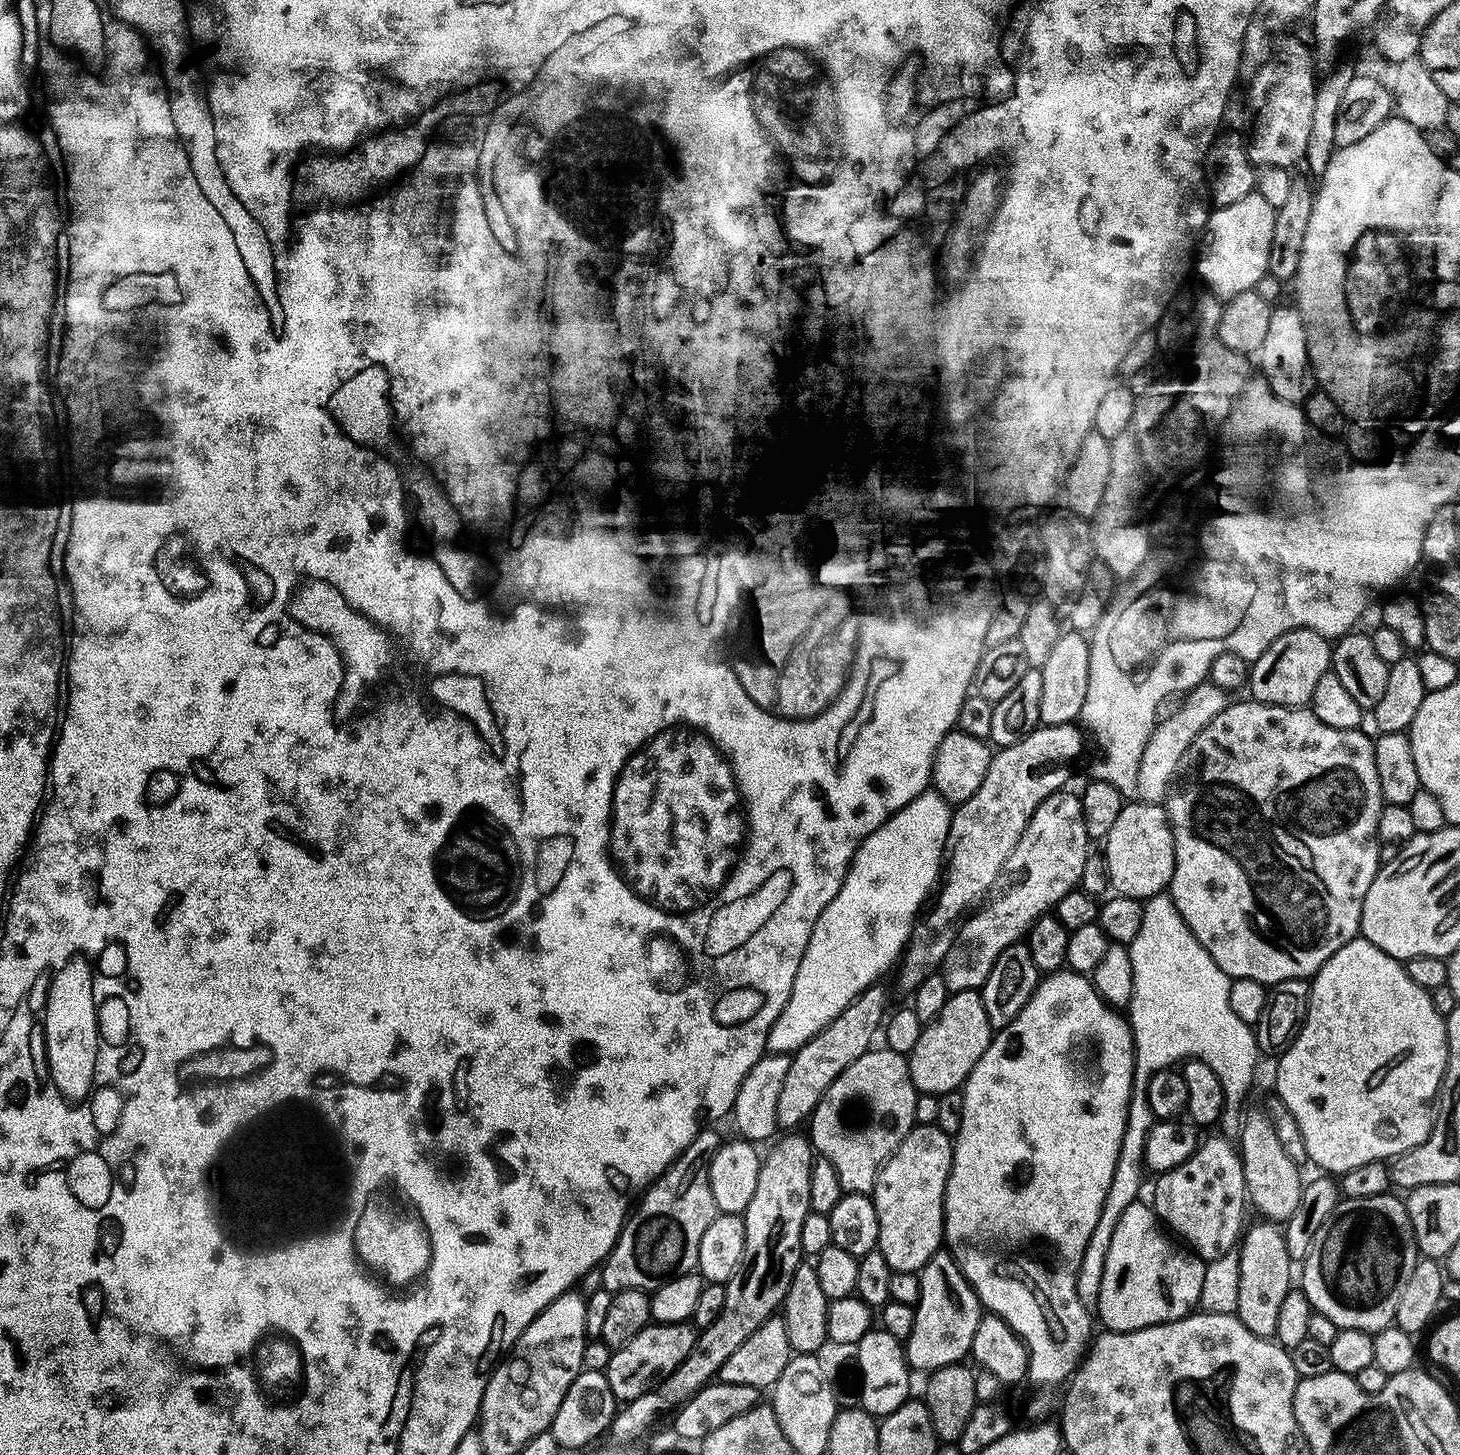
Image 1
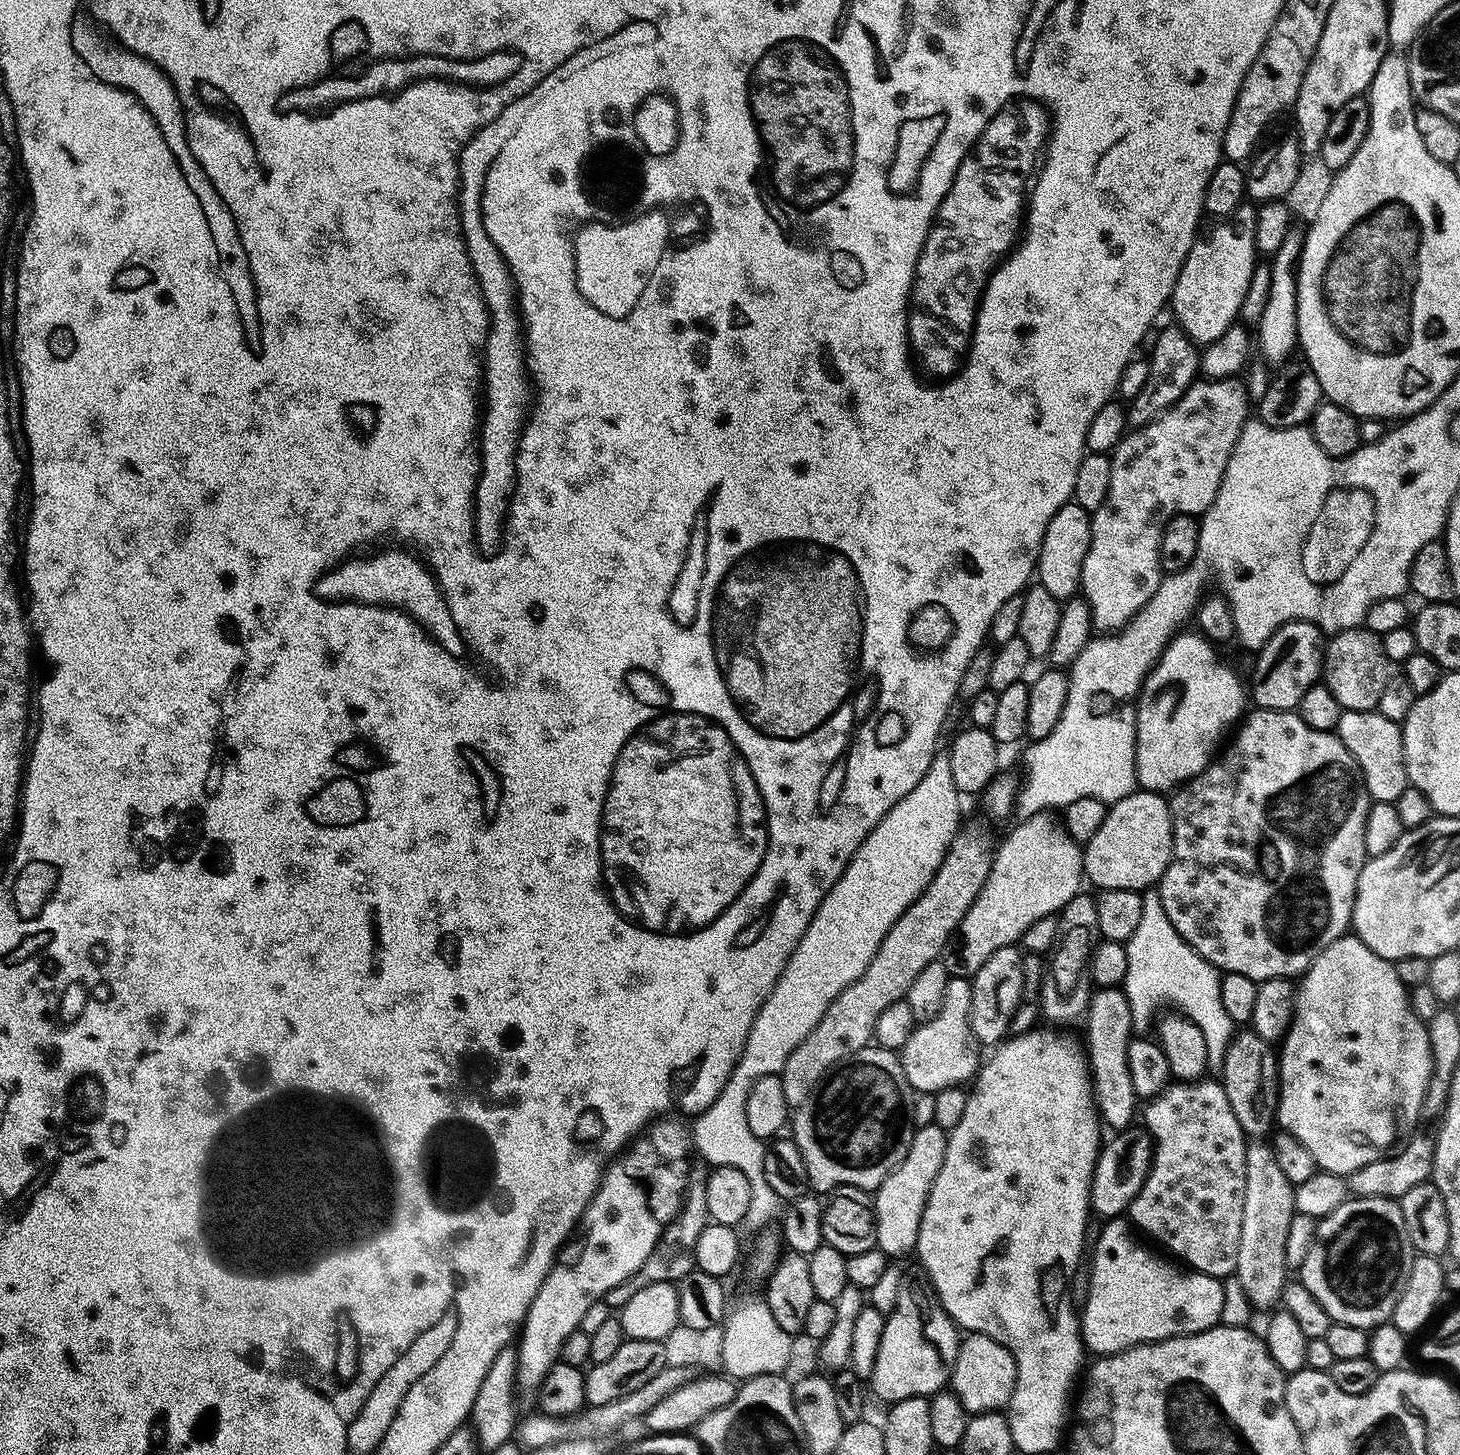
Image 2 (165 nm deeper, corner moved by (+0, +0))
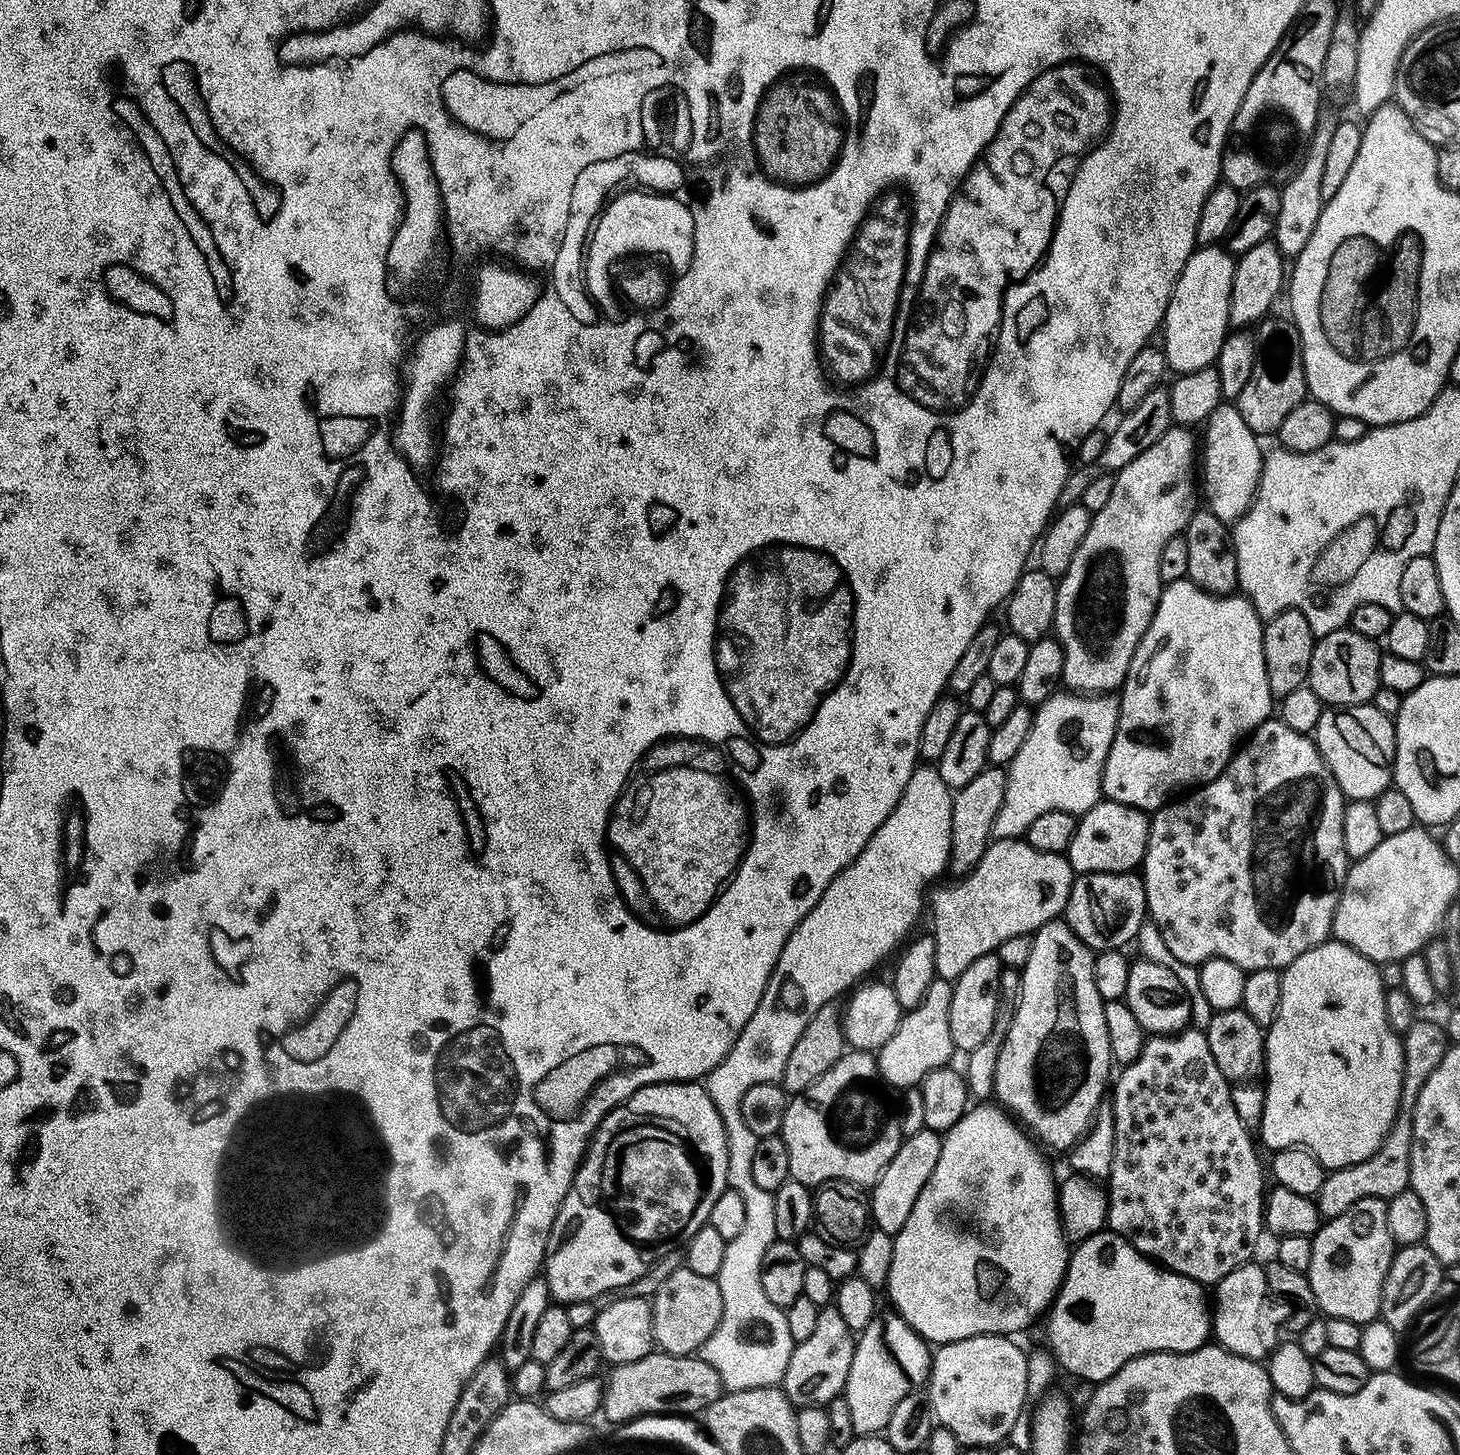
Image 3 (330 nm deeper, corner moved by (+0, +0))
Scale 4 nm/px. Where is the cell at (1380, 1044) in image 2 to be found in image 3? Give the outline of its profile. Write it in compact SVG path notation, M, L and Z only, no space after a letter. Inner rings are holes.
M1335 938L1306 950L1283 969L1278 1014L1264 1038L1268 1084L1258 1127L1261 1145L1264 1143L1268 1150L1307 1148L1325 1170L1366 1162L1383 1146L1400 1110L1404 1077L1404 1045L1388 1021L1384 996L1379 967Z

